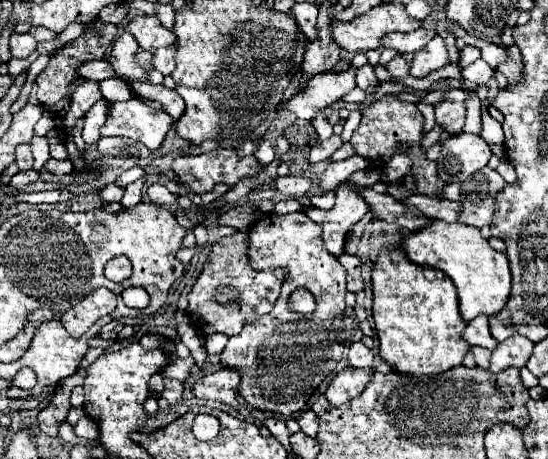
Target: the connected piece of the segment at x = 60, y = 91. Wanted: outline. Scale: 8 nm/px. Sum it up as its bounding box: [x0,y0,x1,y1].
[35,21,117,119]

